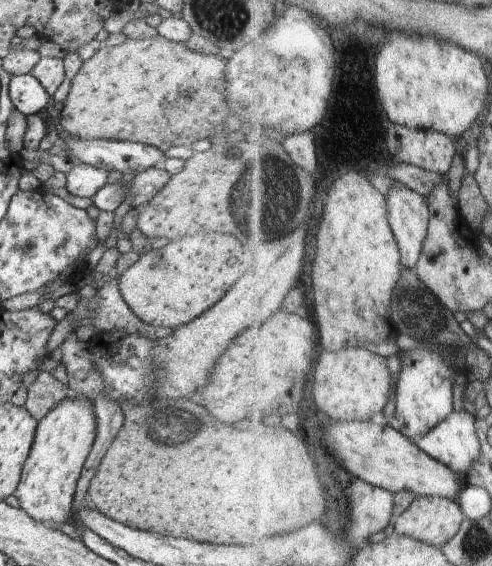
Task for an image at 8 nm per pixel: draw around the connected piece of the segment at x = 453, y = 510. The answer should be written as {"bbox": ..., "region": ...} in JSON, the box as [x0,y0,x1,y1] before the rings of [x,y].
{"bbox":[395,495,467,548],"region":[[[420,495],[407,512],[397,517],[395,528],[396,532],[443,548],[459,536],[467,517],[458,499]]]}

